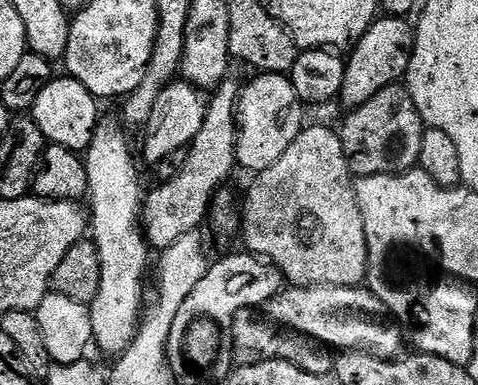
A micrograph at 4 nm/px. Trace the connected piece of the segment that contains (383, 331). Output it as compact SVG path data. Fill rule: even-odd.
M365 285L356 287L291 286L289 289L282 290L268 304L268 315L273 322L281 327L288 327L292 331L298 331L327 348L338 347L339 352L359 351L377 359L397 359L403 354L402 334L404 331L401 326L393 322L381 323L380 320L374 319L378 314L383 314L383 311L381 301Z

